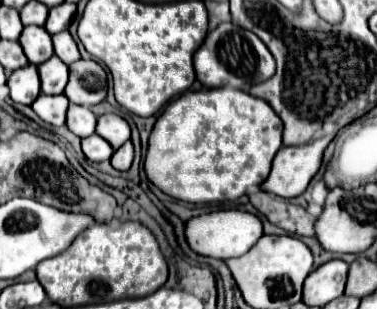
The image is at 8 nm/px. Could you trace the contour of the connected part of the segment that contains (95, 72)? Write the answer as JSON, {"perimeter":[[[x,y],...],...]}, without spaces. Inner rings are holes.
{"perimeter":[[[77,60],[69,66],[69,82],[65,96],[73,104],[93,106],[105,100],[107,96],[107,74],[101,64],[95,60]]]}

